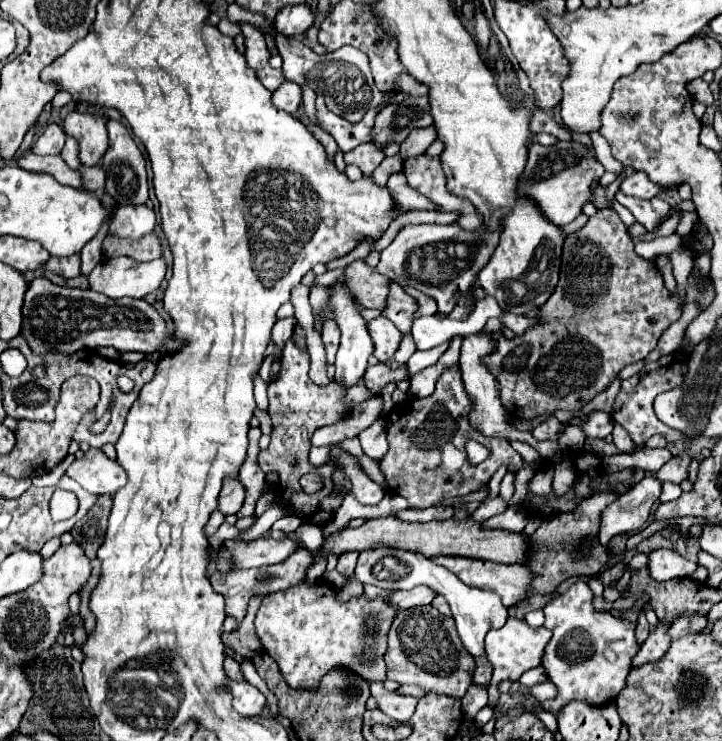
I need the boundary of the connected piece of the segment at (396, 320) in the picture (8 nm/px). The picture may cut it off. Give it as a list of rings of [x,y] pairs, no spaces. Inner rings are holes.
[[[392,283],[388,295],[388,311],[384,311],[384,317],[388,317],[406,335],[412,329],[416,311],[418,311],[416,299],[410,297],[398,283]]]

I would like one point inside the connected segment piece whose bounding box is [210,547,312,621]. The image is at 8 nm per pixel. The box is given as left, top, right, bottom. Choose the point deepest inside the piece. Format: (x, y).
(236, 587)

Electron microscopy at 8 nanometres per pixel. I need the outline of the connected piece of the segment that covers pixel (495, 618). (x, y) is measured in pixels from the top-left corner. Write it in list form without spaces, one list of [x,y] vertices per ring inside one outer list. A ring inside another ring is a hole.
[[[376,547],[376,549],[366,549],[360,553],[358,557],[358,565],[356,565],[356,577],[358,581],[362,583],[370,583],[370,585],[376,585],[380,589],[412,589],[416,585],[428,585],[432,589],[436,589],[436,593],[444,595],[446,601],[450,603],[450,609],[452,609],[452,615],[454,615],[454,621],[456,621],[456,627],[458,627],[458,635],[464,643],[464,649],[474,657],[476,661],[476,667],[474,667],[474,673],[472,673],[472,685],[476,687],[482,687],[482,689],[488,689],[490,687],[490,677],[492,677],[492,665],[486,657],[486,651],[484,651],[484,637],[490,629],[500,629],[506,619],[508,619],[508,609],[502,605],[500,597],[492,591],[484,591],[484,589],[476,589],[476,587],[468,587],[466,583],[462,583],[460,579],[456,579],[456,575],[452,575],[448,569],[436,565],[432,559],[420,555],[420,553],[412,553],[412,551],[406,551],[406,549],[394,549],[394,547]],[[384,557],[394,557],[400,561],[400,567],[404,569],[404,575],[396,575],[392,579],[380,579],[376,573],[374,573],[374,567],[378,561],[382,561]]]

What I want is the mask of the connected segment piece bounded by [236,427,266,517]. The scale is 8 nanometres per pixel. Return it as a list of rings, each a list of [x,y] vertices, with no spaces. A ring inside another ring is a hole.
[[[256,427],[256,429],[250,429],[248,431],[248,453],[246,453],[246,459],[240,467],[240,475],[238,479],[242,481],[242,485],[246,487],[246,501],[242,505],[242,509],[236,513],[236,517],[250,517],[254,513],[254,505],[260,497],[260,487],[264,487],[264,473],[260,471],[258,463],[256,463],[256,457],[258,457],[258,439],[260,439],[262,431]]]

